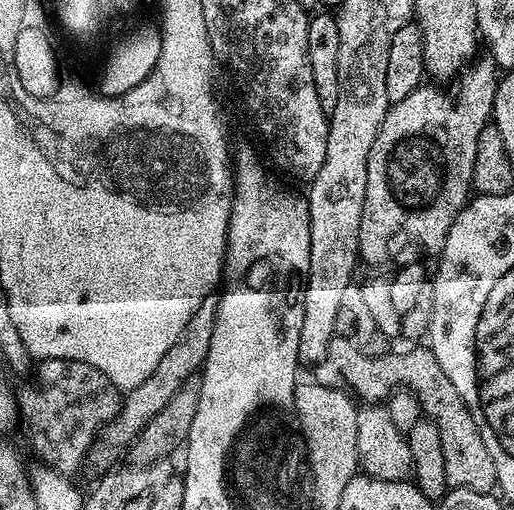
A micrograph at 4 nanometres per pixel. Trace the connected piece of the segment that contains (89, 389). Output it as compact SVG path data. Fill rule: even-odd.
M41 359L35 364L36 383L16 395L18 419L24 435L43 466L65 476L72 474L89 458L93 443L120 411L122 391L112 384L102 369L86 361Z

